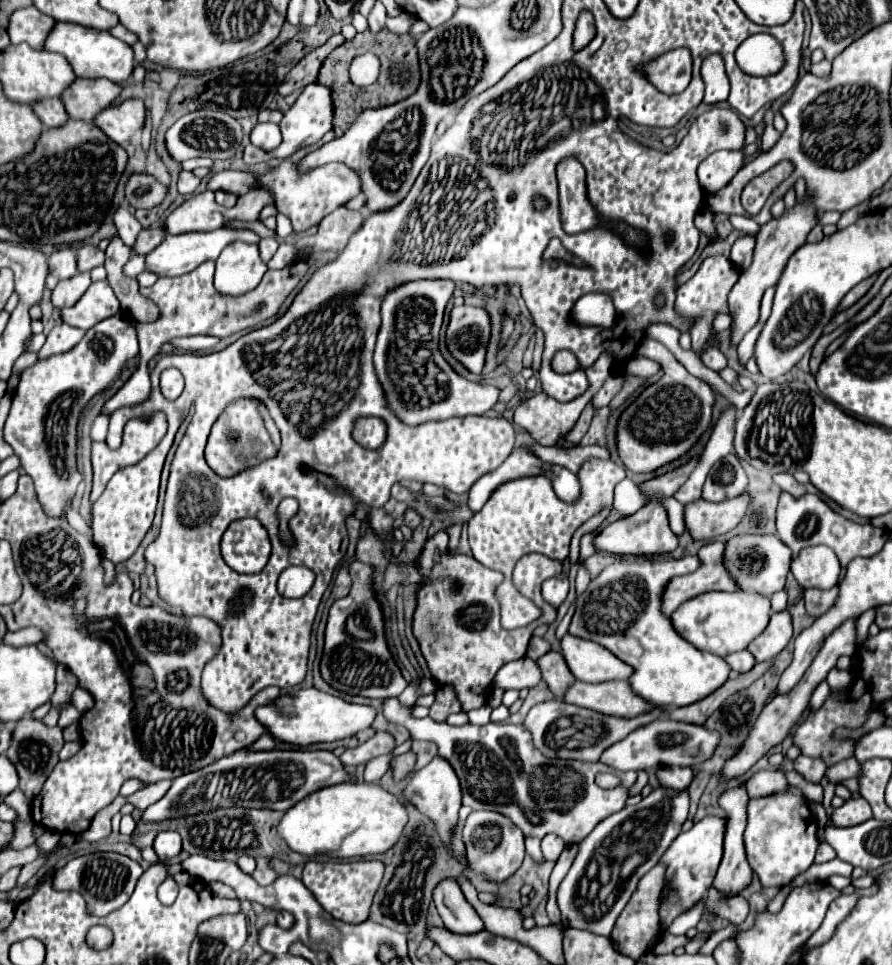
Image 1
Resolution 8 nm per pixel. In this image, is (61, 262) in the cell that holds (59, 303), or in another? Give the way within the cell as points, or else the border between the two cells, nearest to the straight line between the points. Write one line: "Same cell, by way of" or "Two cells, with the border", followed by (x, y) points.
Two cells, with the border (52, 290), (61, 281), (73, 278), (79, 271)

